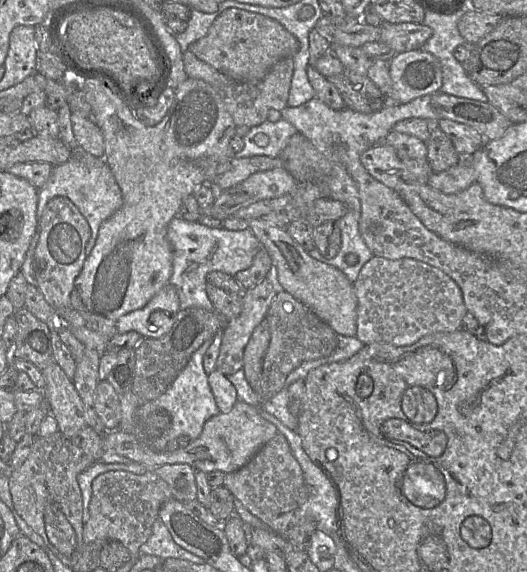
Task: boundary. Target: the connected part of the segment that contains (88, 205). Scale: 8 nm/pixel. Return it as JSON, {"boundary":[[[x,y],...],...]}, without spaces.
{"boundary":[[[79,147],[73,149],[72,157],[63,164],[54,165],[52,172],[46,183],[38,189],[37,202],[37,223],[36,232],[31,241],[30,247],[26,253],[25,260],[20,268],[32,285],[37,285],[37,280],[34,275],[32,263],[34,259],[34,252],[38,242],[41,226],[41,218],[46,204],[55,197],[66,197],[72,201],[78,208],[79,212],[87,220],[90,229],[91,237],[87,242],[85,248],[86,257],[91,253],[101,226],[101,219],[112,216],[123,204],[122,193],[117,184],[114,175],[112,174],[104,157],[95,157]]]}

